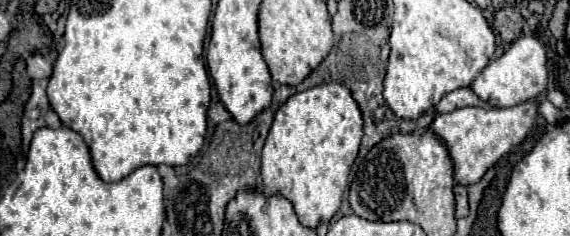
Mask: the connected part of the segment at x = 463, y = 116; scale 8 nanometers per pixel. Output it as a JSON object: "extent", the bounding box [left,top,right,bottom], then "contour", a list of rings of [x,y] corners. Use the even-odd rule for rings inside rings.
{"extent":[431,99,539,185],"contour":[[[531,99],[531,101],[525,101],[525,103],[519,103],[515,107],[509,107],[509,109],[481,109],[481,107],[463,107],[463,109],[455,109],[451,113],[445,113],[445,115],[437,115],[435,121],[431,123],[431,131],[435,131],[443,143],[449,147],[449,155],[453,159],[453,165],[455,165],[455,181],[457,183],[463,183],[463,185],[473,185],[477,183],[487,169],[491,169],[505,153],[509,153],[513,147],[521,145],[529,133],[529,129],[533,127],[535,119],[539,115],[539,101],[537,99]]]}

